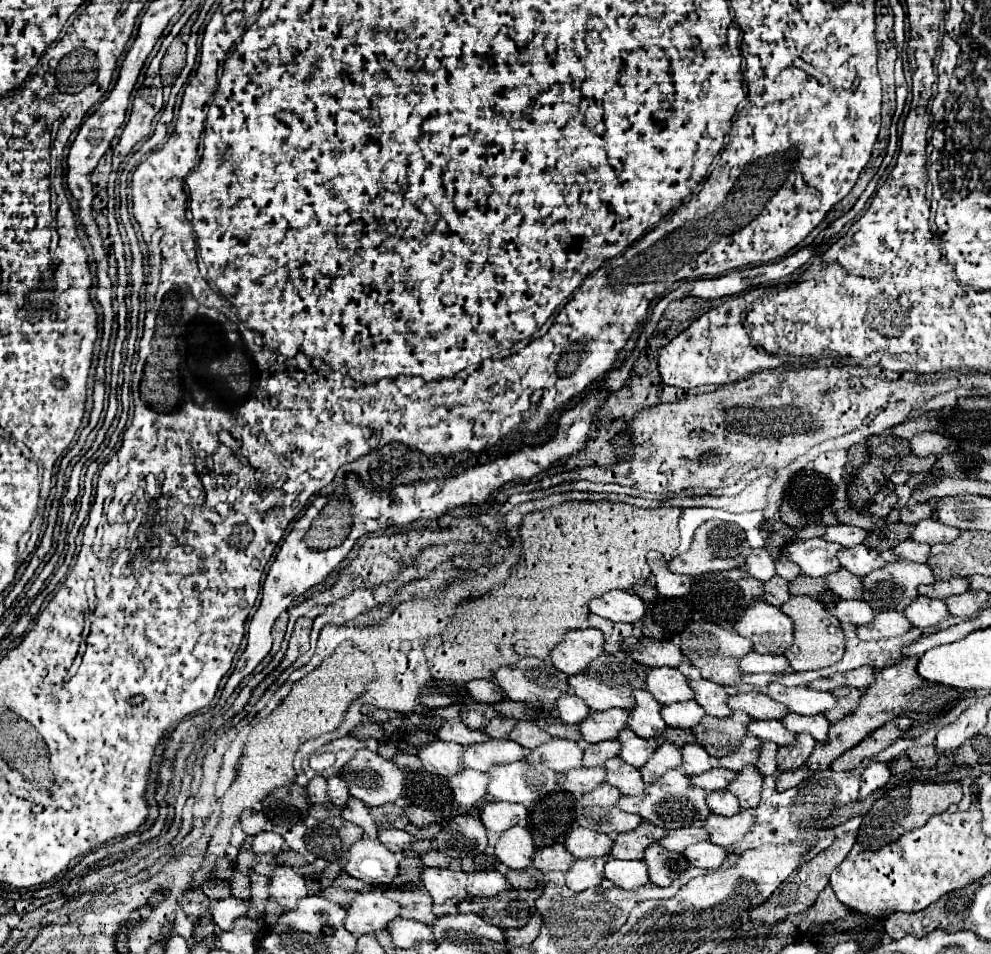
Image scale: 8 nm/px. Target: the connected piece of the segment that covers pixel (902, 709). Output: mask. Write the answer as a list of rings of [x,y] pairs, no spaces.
[[[916,657],[898,659],[892,667],[878,671],[876,681],[868,689],[862,689],[860,705],[856,707],[856,711],[852,711],[850,715],[846,715],[840,721],[836,721],[834,725],[830,725],[828,741],[816,743],[816,749],[812,751],[812,757],[808,757],[808,761],[804,761],[804,767],[800,767],[796,771],[784,771],[778,775],[776,791],[786,791],[790,787],[796,787],[804,777],[808,777],[816,771],[828,769],[836,757],[840,757],[844,751],[858,745],[864,737],[868,737],[874,729],[888,723],[890,719],[906,715],[906,717],[912,717],[916,723],[936,721],[938,717],[942,717],[946,711],[950,711],[954,707],[956,695],[958,695],[958,691],[952,687],[934,685],[932,681],[920,679],[920,675],[916,673]]]

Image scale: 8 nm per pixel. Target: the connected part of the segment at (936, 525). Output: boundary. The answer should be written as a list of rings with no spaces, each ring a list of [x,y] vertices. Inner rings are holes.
[[[924,519],[918,521],[914,525],[914,533],[912,539],[920,541],[920,543],[928,543],[928,545],[936,545],[936,543],[950,543],[960,535],[960,529],[944,525],[936,519]]]

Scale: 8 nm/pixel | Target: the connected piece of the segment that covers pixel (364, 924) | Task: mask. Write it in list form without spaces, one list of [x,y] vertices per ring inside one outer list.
[[[380,889],[360,893],[348,905],[344,905],[344,909],[348,913],[344,927],[352,935],[370,935],[382,931],[400,913],[400,905],[388,899]]]

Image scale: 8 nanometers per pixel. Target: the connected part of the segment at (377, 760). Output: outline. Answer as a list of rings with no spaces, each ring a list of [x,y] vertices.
[[[368,749],[356,751],[356,755],[342,767],[338,775],[346,781],[350,795],[360,799],[368,807],[378,807],[384,803],[404,805],[404,773],[392,761],[380,757],[378,753],[372,753]]]

